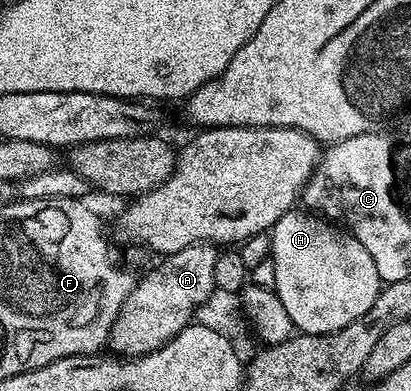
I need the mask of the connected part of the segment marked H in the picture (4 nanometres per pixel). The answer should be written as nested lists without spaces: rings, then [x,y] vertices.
[[[304,208],[287,210],[272,225],[272,282],[293,327],[302,334],[329,334],[370,312],[382,283],[370,252],[353,234]]]

